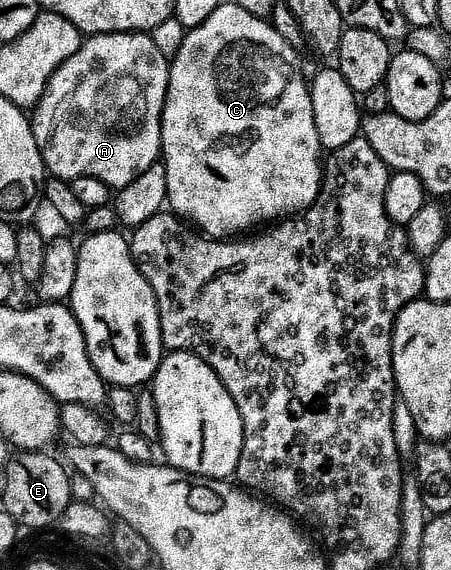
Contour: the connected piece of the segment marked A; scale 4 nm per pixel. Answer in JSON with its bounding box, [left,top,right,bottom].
[34,32,169,188]

